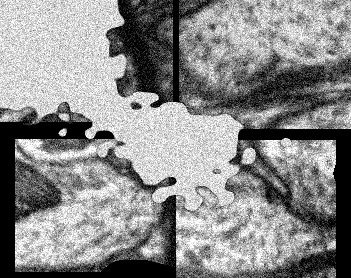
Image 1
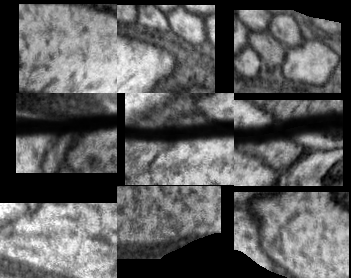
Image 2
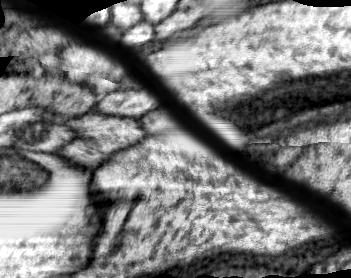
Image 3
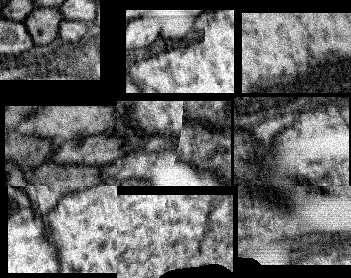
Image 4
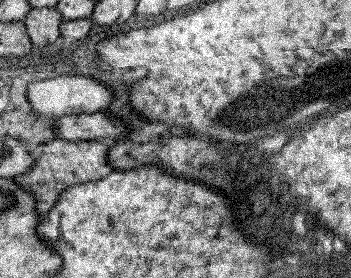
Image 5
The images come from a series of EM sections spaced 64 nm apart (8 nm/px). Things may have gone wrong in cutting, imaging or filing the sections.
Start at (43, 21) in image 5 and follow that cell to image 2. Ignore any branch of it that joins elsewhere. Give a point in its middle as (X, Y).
(269, 50)

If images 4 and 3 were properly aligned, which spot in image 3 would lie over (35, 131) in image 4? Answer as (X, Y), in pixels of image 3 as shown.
(67, 84)

